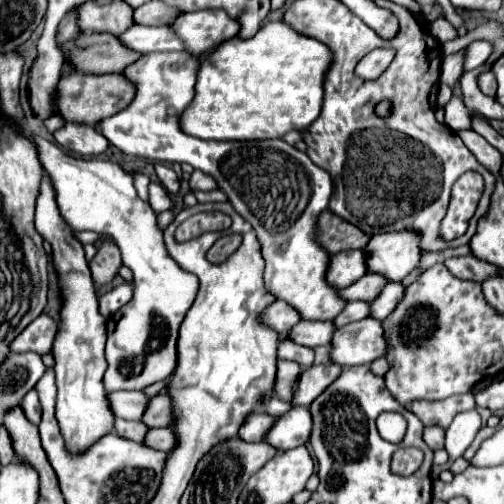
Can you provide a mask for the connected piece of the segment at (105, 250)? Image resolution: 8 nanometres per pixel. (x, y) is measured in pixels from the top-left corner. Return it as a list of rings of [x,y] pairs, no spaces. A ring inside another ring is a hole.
[[[104,241],[104,243],[98,247],[98,253],[96,253],[96,257],[92,259],[92,263],[90,263],[94,281],[100,283],[100,285],[110,283],[112,277],[118,273],[120,265],[122,265],[122,259],[120,259],[120,251],[118,251],[116,243]]]

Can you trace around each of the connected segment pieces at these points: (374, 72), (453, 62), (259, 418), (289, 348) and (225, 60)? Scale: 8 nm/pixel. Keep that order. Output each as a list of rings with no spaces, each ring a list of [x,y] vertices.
[[[374,49],[370,55],[362,59],[362,63],[356,65],[356,75],[364,79],[376,79],[394,59],[394,51],[390,49]]]
[[[462,51],[444,57],[444,61],[442,61],[440,81],[454,89],[454,87],[458,85],[458,79],[460,79],[460,77],[462,77]]]
[[[252,411],[252,415],[248,415],[244,425],[240,427],[238,435],[244,441],[264,441],[266,433],[272,429],[272,423],[276,423],[276,419],[272,419],[268,413]]]
[[[280,337],[278,339],[278,359],[296,361],[300,367],[306,369],[314,361],[314,351],[308,349],[308,347],[304,347],[304,345],[292,343],[292,339],[288,339],[288,337]]]
[[[284,21],[266,23],[252,39],[228,39],[218,45],[218,49],[200,61],[196,97],[192,105],[184,111],[180,119],[184,133],[200,139],[216,141],[254,141],[254,139],[276,139],[284,137],[292,129],[310,127],[318,115],[324,101],[324,75],[328,73],[328,63],[332,61],[332,51],[324,43],[308,39],[288,27]]]

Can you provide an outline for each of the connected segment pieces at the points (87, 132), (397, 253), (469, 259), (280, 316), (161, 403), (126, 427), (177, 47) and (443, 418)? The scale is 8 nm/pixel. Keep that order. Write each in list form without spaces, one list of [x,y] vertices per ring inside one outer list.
[[[66,123],[66,127],[54,133],[54,137],[64,149],[86,157],[100,155],[108,147],[108,139],[104,139],[94,127],[76,125],[76,123]]]
[[[388,231],[374,235],[366,245],[366,253],[370,273],[382,273],[390,281],[402,281],[422,259],[420,231]]]
[[[474,255],[450,257],[450,259],[444,261],[444,265],[448,267],[448,271],[450,271],[454,277],[472,279],[472,281],[478,281],[478,283],[482,283],[486,277],[498,273],[498,267],[496,267],[496,265],[492,265],[492,263],[488,263],[488,261],[482,261],[482,259],[476,259]]]
[[[274,301],[264,313],[262,313],[262,321],[268,323],[270,327],[274,327],[280,335],[286,335],[296,323],[300,323],[300,315],[296,315],[296,311],[292,311],[292,307],[288,307],[288,303],[284,301]]]
[[[160,391],[150,399],[150,405],[142,419],[148,427],[170,427],[174,425],[174,405],[166,391]]]
[[[116,419],[116,433],[120,437],[132,439],[132,441],[142,441],[150,429],[144,427],[140,421],[128,421],[128,419]]]
[[[136,25],[118,35],[120,41],[138,51],[138,53],[154,53],[154,51],[184,51],[184,43],[172,27],[144,27]]]
[[[464,393],[464,395],[452,395],[444,401],[436,401],[436,403],[428,403],[428,401],[414,401],[410,411],[418,415],[418,419],[426,425],[438,425],[448,429],[452,419],[462,413],[462,411],[470,411],[474,409],[474,395],[472,393]]]

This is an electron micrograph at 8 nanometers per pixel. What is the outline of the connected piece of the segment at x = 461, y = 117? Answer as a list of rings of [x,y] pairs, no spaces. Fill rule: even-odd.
[[[452,95],[452,99],[444,107],[444,111],[446,111],[446,125],[452,127],[454,131],[460,131],[460,129],[468,129],[470,127],[470,111],[464,105],[462,97]]]

